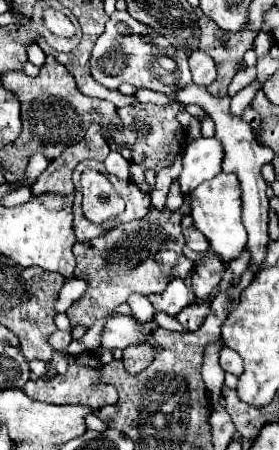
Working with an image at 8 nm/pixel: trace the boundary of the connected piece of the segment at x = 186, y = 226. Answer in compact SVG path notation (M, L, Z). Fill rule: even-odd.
M186 215L186 217L182 219L182 231L184 231L184 237L186 237L186 245L188 245L192 251L208 251L210 245L208 245L208 241L206 241L206 237L204 237L200 231L194 229L190 215Z

